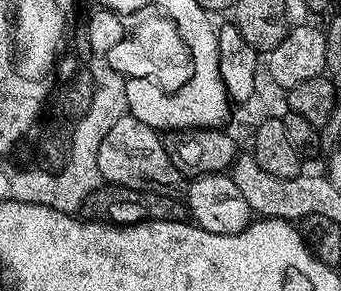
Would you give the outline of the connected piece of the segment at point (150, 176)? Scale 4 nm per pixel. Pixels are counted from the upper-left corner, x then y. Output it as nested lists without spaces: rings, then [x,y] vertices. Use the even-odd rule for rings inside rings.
[[[130,113],[123,115],[121,121],[117,121],[117,125],[109,129],[109,133],[105,133],[101,149],[97,149],[97,169],[100,176],[112,187],[148,191],[174,199],[180,198],[188,185],[188,180],[179,172],[177,165],[173,165],[160,132]]]

